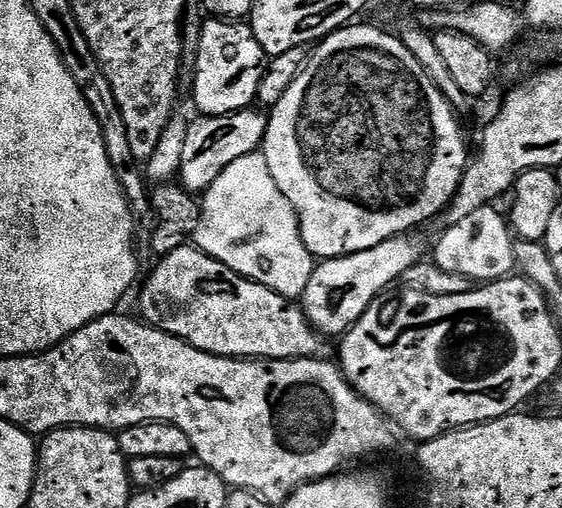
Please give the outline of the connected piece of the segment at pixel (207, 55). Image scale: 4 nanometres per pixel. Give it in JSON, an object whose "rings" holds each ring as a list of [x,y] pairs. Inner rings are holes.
{"rings":[[[210,19],[202,26],[194,61],[194,105],[204,117],[219,117],[255,104],[268,54],[262,50],[249,24],[238,19]]]}

